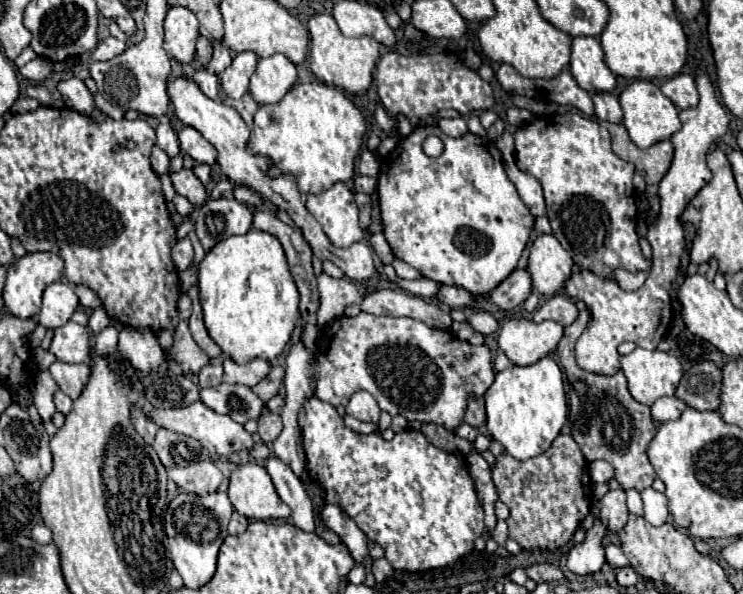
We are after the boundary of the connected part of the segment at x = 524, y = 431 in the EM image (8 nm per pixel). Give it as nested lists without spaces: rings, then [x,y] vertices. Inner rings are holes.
[[[543,357],[533,365],[511,365],[495,375],[493,385],[483,395],[487,407],[487,431],[505,451],[519,459],[531,459],[545,453],[567,421],[567,397],[563,373],[551,357]]]

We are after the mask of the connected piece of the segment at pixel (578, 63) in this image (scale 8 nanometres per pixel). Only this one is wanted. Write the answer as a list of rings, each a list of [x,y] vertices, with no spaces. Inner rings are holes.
[[[575,37],[571,45],[571,73],[589,93],[613,91],[615,75],[607,69],[597,37]]]

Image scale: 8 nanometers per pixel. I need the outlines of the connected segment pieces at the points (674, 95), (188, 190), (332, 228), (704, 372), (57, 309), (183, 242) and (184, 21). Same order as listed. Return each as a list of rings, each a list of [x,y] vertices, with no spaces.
[[[679,73],[671,79],[667,79],[663,85],[661,85],[663,93],[679,107],[679,109],[689,109],[689,107],[695,107],[697,101],[699,101],[699,95],[697,95],[697,87],[695,87],[695,81],[691,75],[685,75],[685,73]]]
[[[183,167],[177,173],[169,173],[171,183],[175,187],[175,191],[183,197],[187,197],[193,205],[203,205],[207,199],[207,191],[205,185],[195,177],[191,167]]]
[[[335,183],[319,195],[301,195],[301,199],[335,247],[349,247],[361,241],[363,229],[359,227],[357,205],[343,183]]]
[[[713,361],[693,365],[677,385],[675,397],[697,411],[717,411],[721,405],[723,373]]]
[[[51,283],[43,293],[43,305],[39,311],[39,323],[47,329],[63,327],[75,309],[79,307],[79,299],[73,293],[73,287],[67,283]]]
[[[183,237],[175,243],[171,257],[173,257],[173,263],[179,271],[187,271],[193,265],[193,245],[191,245],[189,237]]]
[[[171,7],[165,17],[163,49],[179,63],[191,63],[195,57],[195,43],[199,37],[199,21],[185,7]]]

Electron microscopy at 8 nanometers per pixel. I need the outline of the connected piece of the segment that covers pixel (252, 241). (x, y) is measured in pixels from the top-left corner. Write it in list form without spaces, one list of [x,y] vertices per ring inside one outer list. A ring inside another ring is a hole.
[[[257,229],[219,241],[203,257],[199,263],[199,299],[211,339],[237,363],[247,363],[255,357],[273,361],[289,343],[299,317],[299,293],[289,273],[283,247],[273,235]]]

